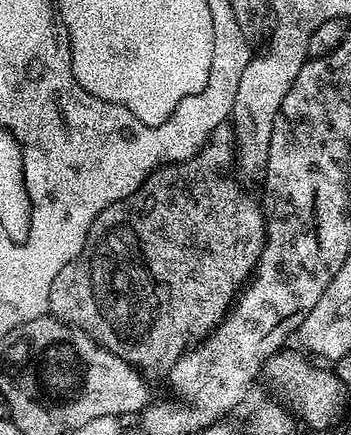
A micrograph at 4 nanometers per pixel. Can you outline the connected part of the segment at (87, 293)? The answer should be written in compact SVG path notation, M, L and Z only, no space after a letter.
M225 123L214 127L214 131L208 136L208 141L199 153L195 153L190 159L177 161L175 165L161 165L154 170L147 179L126 199L118 203L110 203L98 219L90 227L86 235L86 243L82 251L66 268L60 272L58 279L50 287L49 308L60 307L56 299L66 293L74 293L80 297L80 322L75 328L82 330L86 335L90 335L94 340L100 342L106 351L110 351L116 357L121 357L126 363L130 363L134 368L140 370L145 375L152 373L164 373L167 369L172 369L176 365L176 360L184 352L191 350L193 346L204 340L213 329L219 325L222 318L227 315L236 300L242 286L256 272L256 264L260 261L260 253L264 250L264 226L262 224L262 205L248 193L240 190L241 182L234 176L234 166L236 164L236 136L231 124Z

